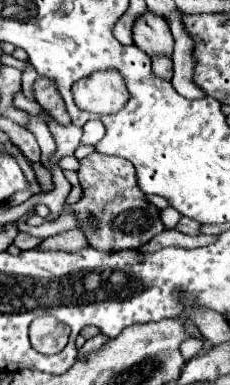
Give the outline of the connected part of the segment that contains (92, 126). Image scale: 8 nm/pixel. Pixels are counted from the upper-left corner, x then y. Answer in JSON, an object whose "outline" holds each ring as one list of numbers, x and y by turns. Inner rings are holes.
{"outline":[[87,122,85,126,83,126,83,144,97,144,101,138,103,138,103,134,105,134,105,128,103,128,103,124,97,124,97,122]]}

